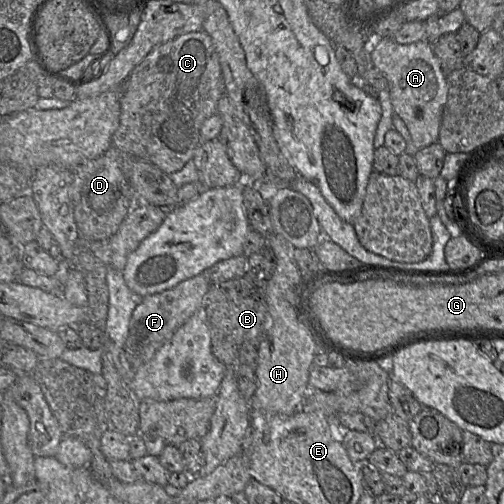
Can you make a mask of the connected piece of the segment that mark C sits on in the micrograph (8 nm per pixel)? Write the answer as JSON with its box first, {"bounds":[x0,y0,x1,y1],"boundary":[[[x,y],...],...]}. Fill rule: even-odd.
{"bounds":[112,30,226,175],"boundary":[[[200,30],[155,47],[133,69],[118,92],[120,121],[112,145],[154,164],[168,175],[180,171],[201,145],[202,124],[217,113],[218,101],[226,94],[211,36]]]}

